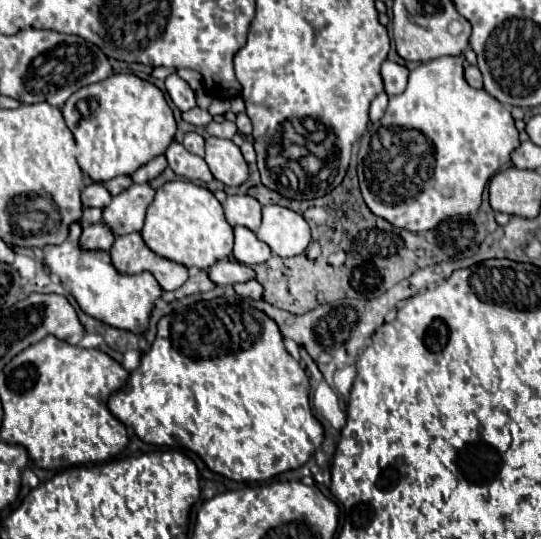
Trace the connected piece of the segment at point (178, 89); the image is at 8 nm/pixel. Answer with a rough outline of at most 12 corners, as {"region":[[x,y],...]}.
{"region":[[178,75],[166,77],[166,91],[180,111],[196,107],[194,91]]}

